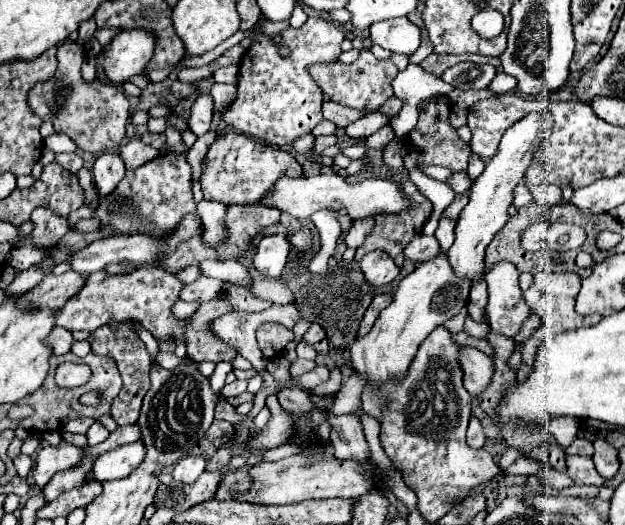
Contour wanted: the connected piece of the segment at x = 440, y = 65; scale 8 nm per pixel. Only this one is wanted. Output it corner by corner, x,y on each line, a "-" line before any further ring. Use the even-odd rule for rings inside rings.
430,54
424,62
422,62
422,68
436,74
436,76
442,76
442,72
458,62
478,62
478,64
492,64
494,68
500,68
500,60
498,58
486,58
486,56
478,56
478,54
462,54
462,56
440,56
440,54

